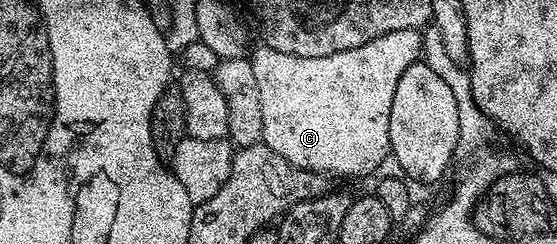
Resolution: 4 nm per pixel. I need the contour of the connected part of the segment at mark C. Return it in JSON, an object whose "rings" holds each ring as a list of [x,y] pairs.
{"rings":[[[416,30],[387,32],[387,36],[379,36],[359,48],[318,58],[275,52],[275,48],[264,44],[258,47],[257,51],[252,51],[251,61],[255,68],[255,80],[259,84],[259,105],[263,111],[261,142],[300,170],[315,170],[326,176],[343,174],[347,178],[375,175],[383,158],[391,154],[391,100],[395,100],[399,76],[403,76],[403,72],[407,72],[407,68],[422,57],[422,35]]]}

